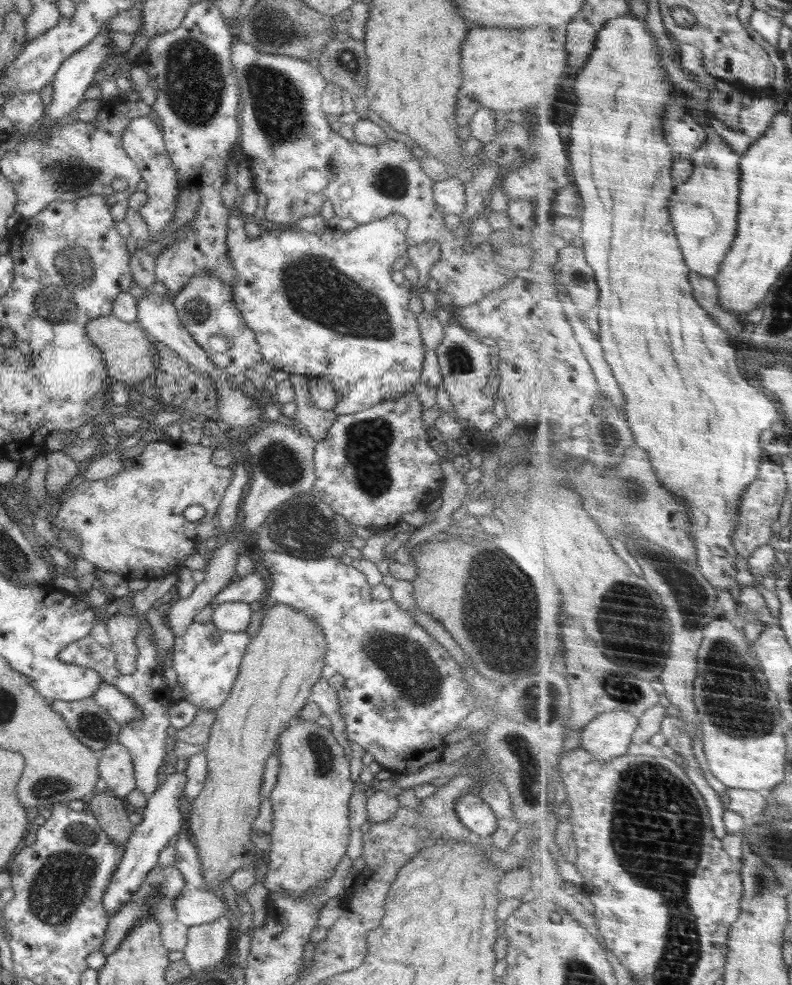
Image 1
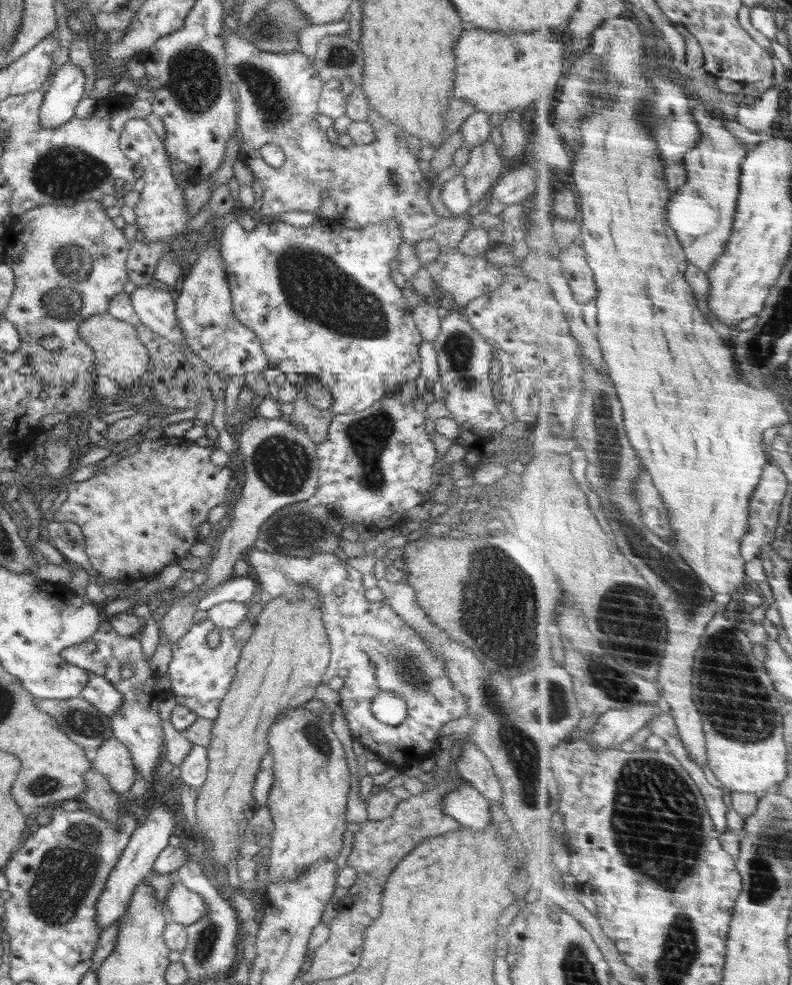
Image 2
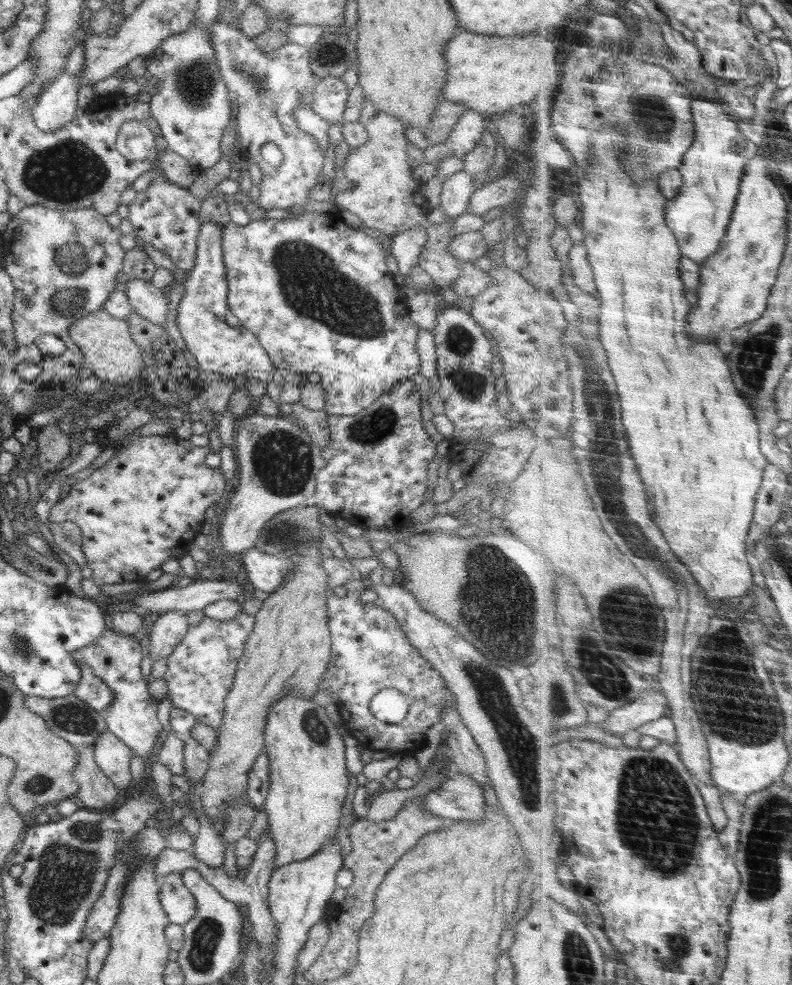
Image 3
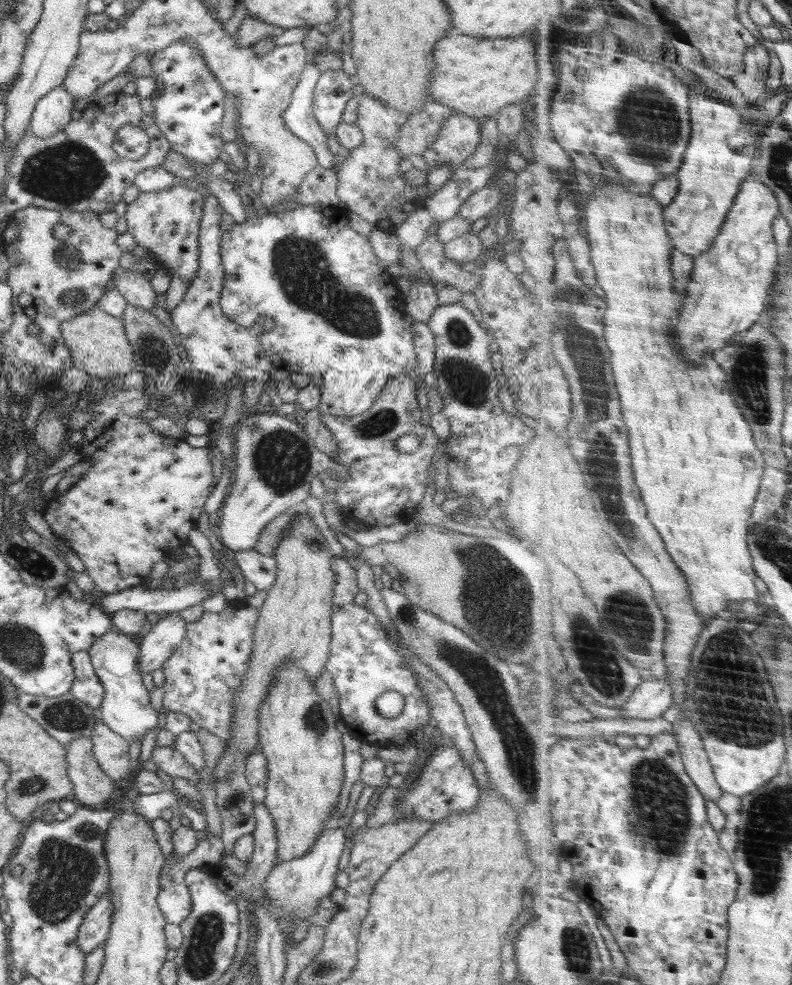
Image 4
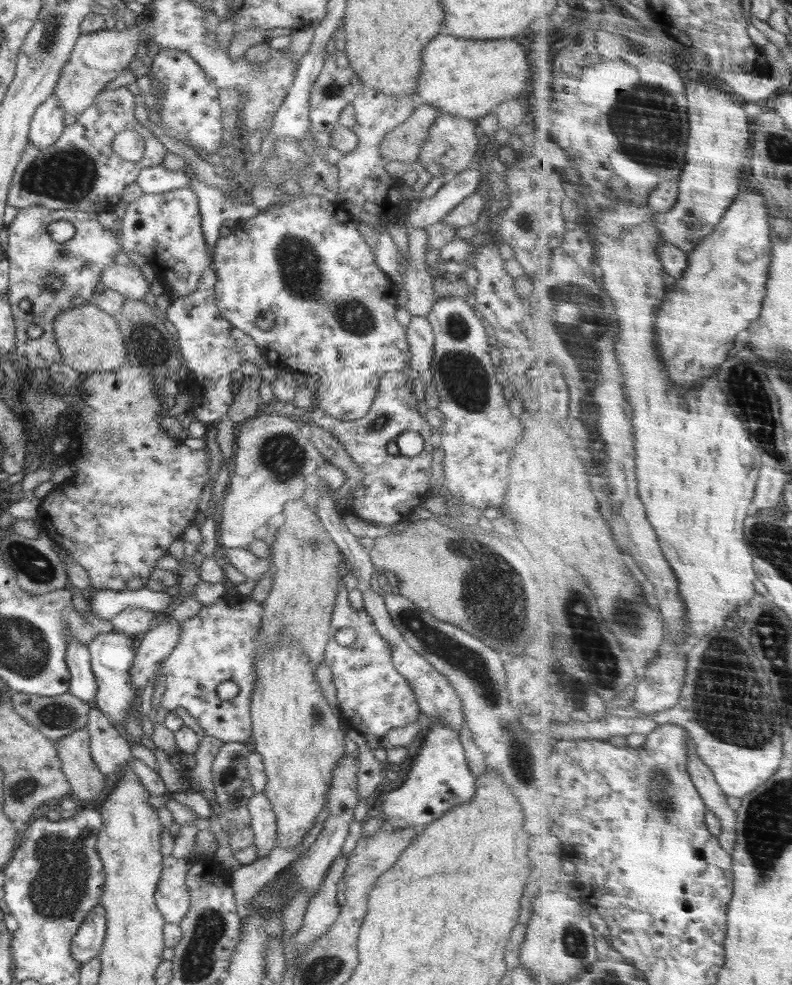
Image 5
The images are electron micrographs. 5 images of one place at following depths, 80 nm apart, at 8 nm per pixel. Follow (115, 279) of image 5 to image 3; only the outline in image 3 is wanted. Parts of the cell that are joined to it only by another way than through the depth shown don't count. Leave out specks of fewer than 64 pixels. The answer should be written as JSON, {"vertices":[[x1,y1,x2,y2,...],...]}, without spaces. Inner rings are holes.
{"vertices":[[128,279,125,293,134,311,162,327,168,314,169,302,164,290,156,288,151,281]]}

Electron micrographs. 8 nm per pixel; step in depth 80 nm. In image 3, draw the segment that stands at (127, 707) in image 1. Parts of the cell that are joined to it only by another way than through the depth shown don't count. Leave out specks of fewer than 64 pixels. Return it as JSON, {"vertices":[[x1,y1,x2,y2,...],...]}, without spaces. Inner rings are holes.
{"vertices":[[78,663,81,679,74,695,80,698,89,708,93,708,98,712,103,712,106,707,114,704,114,693,110,691,106,684,99,676,88,668,86,663]]}

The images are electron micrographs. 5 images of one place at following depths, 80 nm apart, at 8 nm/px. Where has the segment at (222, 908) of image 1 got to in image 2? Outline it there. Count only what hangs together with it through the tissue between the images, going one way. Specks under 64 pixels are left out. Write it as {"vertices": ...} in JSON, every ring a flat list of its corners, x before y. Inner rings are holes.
{"vertices":[[178,879,170,885,165,903,173,920,186,927,200,920,208,912,204,899,186,888]]}

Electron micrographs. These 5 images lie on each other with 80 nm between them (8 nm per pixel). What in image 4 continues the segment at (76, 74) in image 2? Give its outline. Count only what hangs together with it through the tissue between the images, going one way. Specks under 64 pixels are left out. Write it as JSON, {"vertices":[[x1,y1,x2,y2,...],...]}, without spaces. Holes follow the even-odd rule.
{"vertices":[[64,84,57,85,48,92,48,95,38,100,30,120,29,130,40,139,54,137,73,120,74,104,74,99,70,97,70,92,64,89]]}

